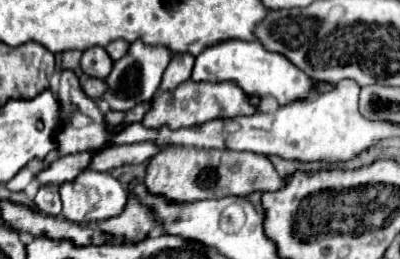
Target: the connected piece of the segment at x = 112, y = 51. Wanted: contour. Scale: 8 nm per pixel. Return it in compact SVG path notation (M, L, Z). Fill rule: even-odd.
M113 40L113 44L107 44L107 46L105 46L107 54L109 54L113 60L119 60L121 56L125 56L127 48L129 48L129 44L125 44L125 40Z

